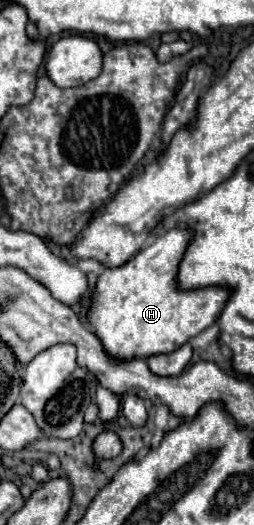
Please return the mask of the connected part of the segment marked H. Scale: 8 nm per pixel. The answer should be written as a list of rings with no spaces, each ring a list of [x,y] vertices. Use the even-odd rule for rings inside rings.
[[[189,225],[161,230],[145,241],[129,263],[101,273],[89,309],[89,325],[111,357],[135,359],[175,351],[219,319],[231,295],[229,289],[201,287],[185,291],[177,285],[179,261],[191,239],[193,229]]]

